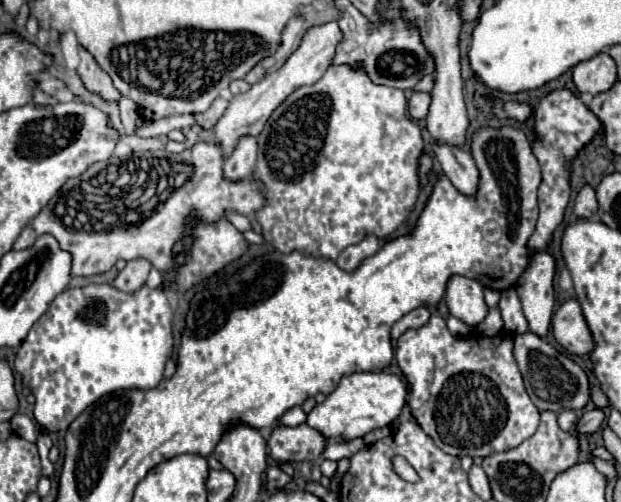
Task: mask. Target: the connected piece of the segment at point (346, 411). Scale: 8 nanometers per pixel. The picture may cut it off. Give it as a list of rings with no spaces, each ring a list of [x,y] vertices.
[[[384,370],[356,372],[344,376],[338,388],[332,394],[328,394],[322,404],[314,406],[306,422],[316,430],[320,430],[326,438],[336,438],[336,436],[344,440],[362,438],[374,428],[384,428],[392,424],[400,416],[406,404],[406,396],[408,396],[408,384],[400,374],[390,374]]]

